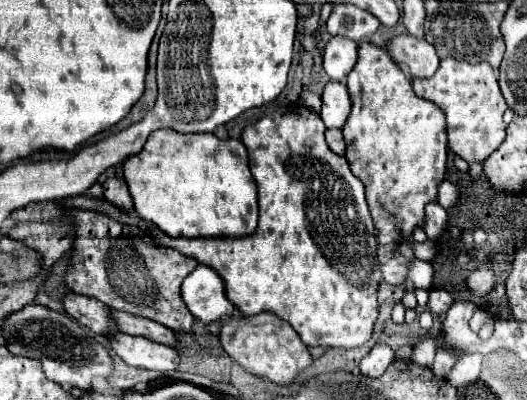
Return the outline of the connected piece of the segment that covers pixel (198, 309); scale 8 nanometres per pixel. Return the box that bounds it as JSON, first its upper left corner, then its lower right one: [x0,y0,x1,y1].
[181,266,235,324]

